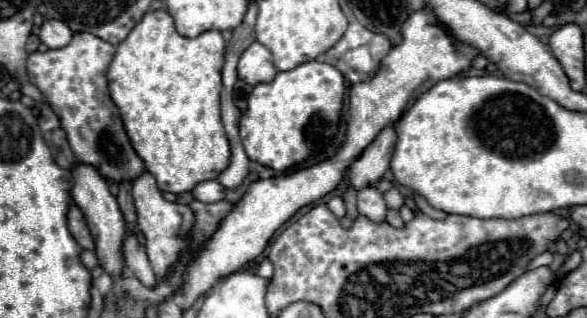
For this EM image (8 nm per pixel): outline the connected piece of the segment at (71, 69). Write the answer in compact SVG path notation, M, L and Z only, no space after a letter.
M80 32L74 34L72 42L64 48L32 52L26 68L30 80L42 90L44 98L60 118L74 156L84 164L92 164L104 178L120 182L140 176L144 172L144 162L138 158L126 136L118 108L100 100L100 96L108 98L106 74L114 52L116 48L112 44L90 32Z

